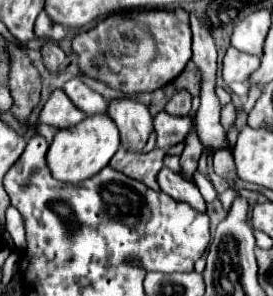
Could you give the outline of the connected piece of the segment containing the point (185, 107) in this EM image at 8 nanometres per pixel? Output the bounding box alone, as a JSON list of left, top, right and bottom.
[166,91,190,117]

